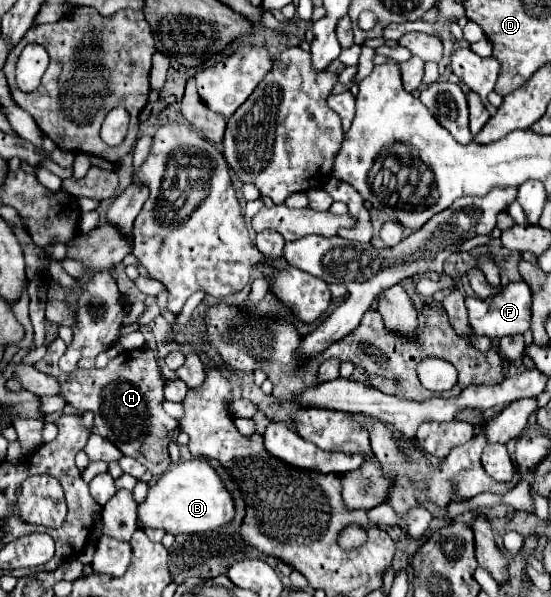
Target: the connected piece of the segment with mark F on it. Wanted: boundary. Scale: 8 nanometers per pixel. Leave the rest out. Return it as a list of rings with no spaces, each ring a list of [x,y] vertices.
[[[509,283],[501,287],[499,293],[479,299],[479,297],[465,297],[465,307],[469,313],[469,333],[465,339],[471,343],[477,337],[501,339],[505,335],[519,335],[525,333],[531,325],[531,291],[525,283]]]

